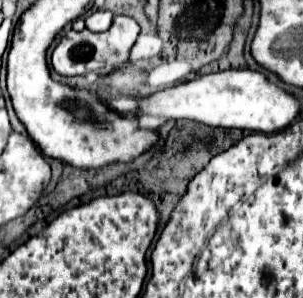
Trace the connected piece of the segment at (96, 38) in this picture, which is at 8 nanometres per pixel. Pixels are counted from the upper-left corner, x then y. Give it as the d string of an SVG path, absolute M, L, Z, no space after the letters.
M115 16L111 28L103 34L95 34L89 30L83 30L83 32L69 30L53 50L51 64L55 72L61 76L79 76L99 68L101 68L101 74L109 74L115 64L123 64L129 60L129 50L135 44L137 36L139 36L139 24L129 16Z

